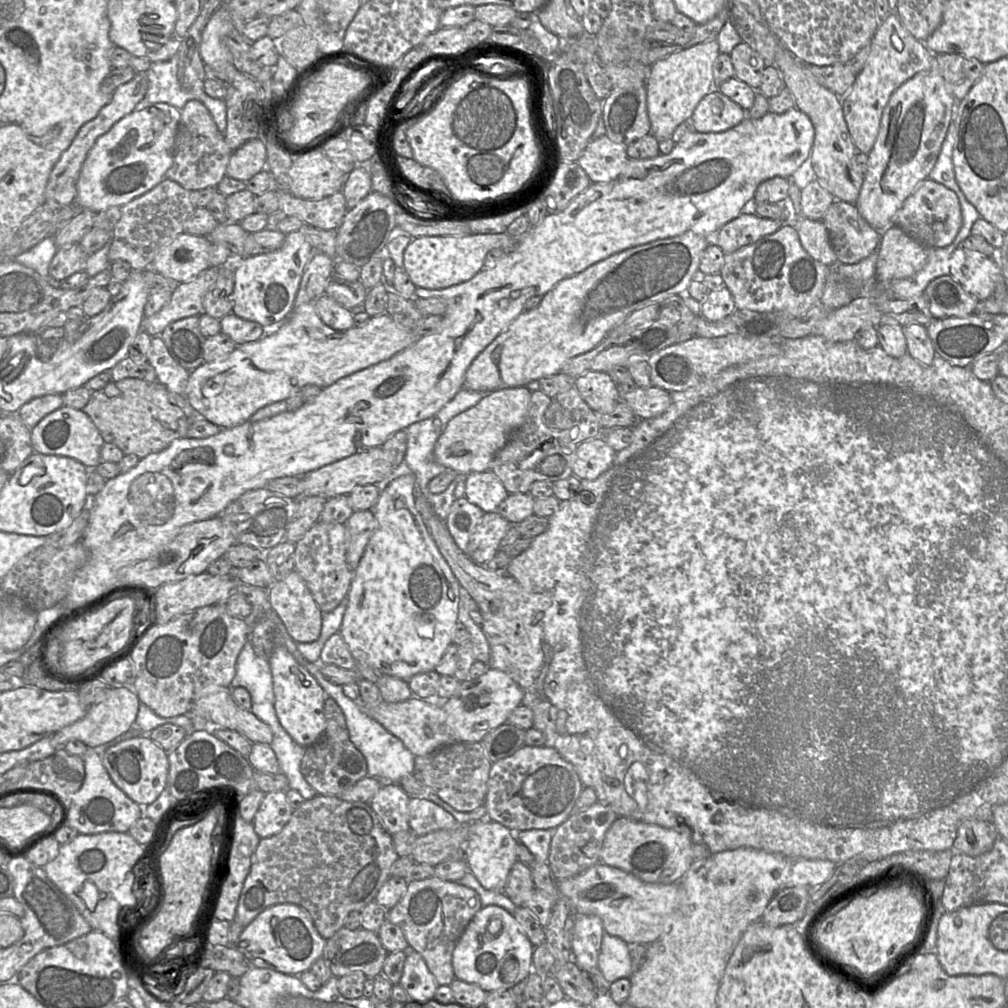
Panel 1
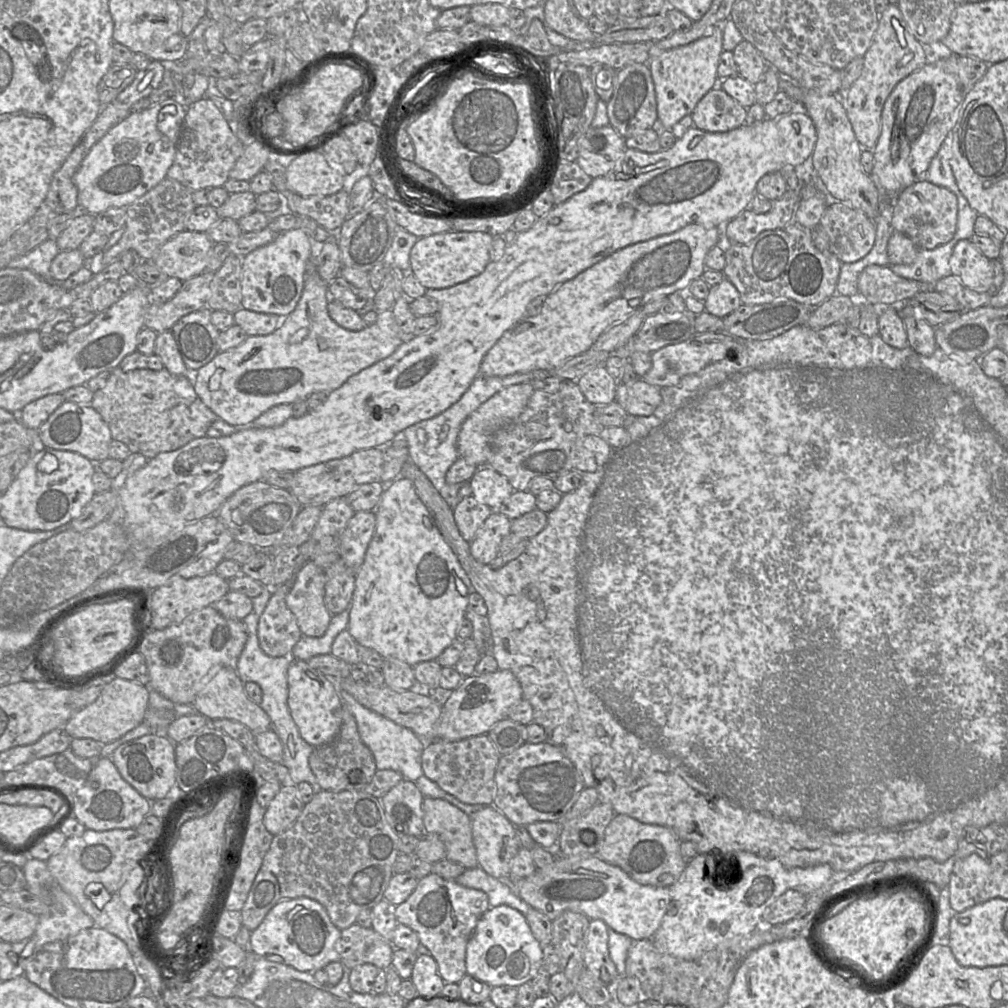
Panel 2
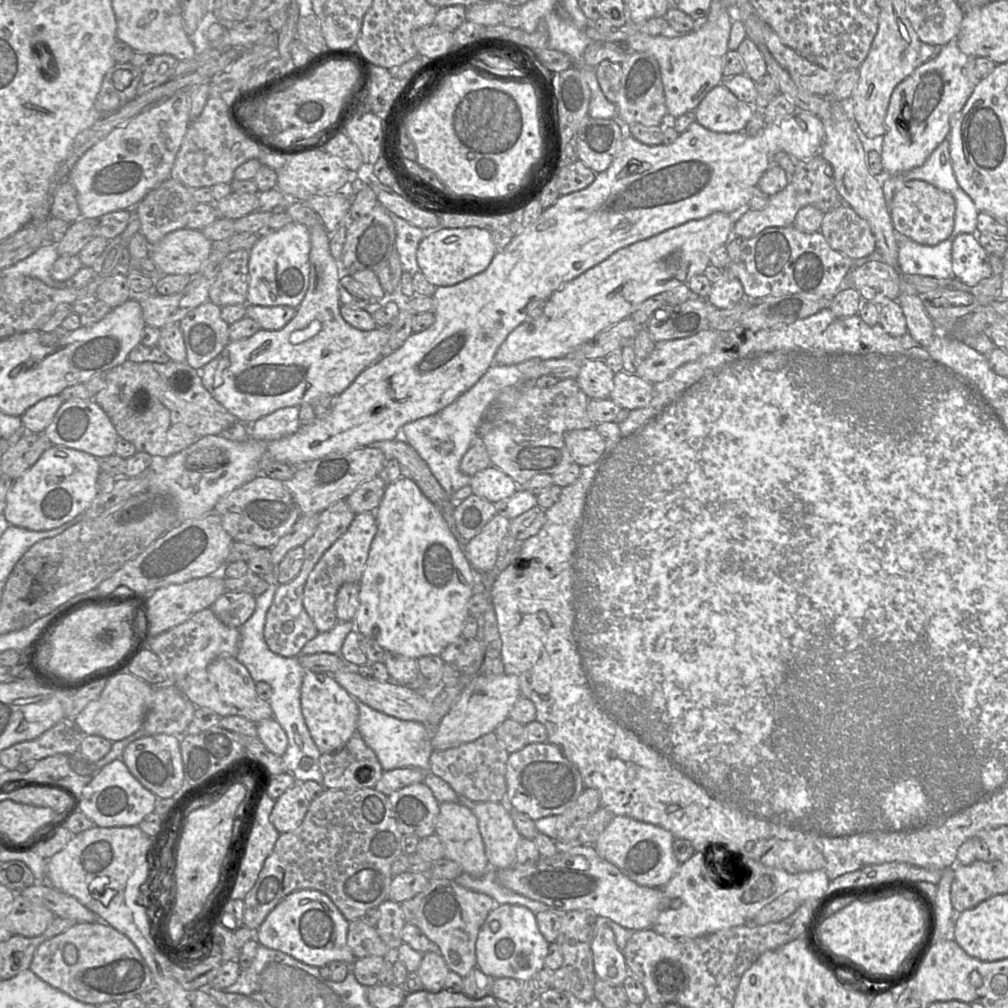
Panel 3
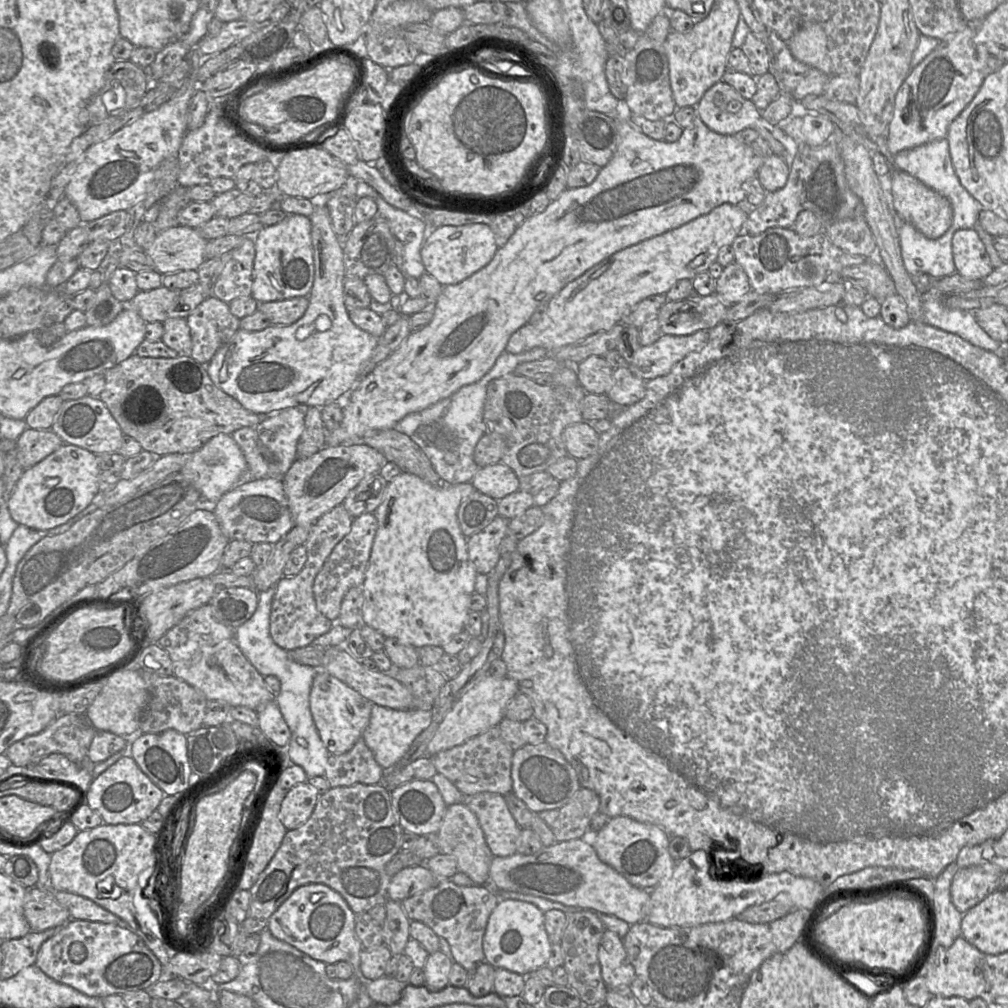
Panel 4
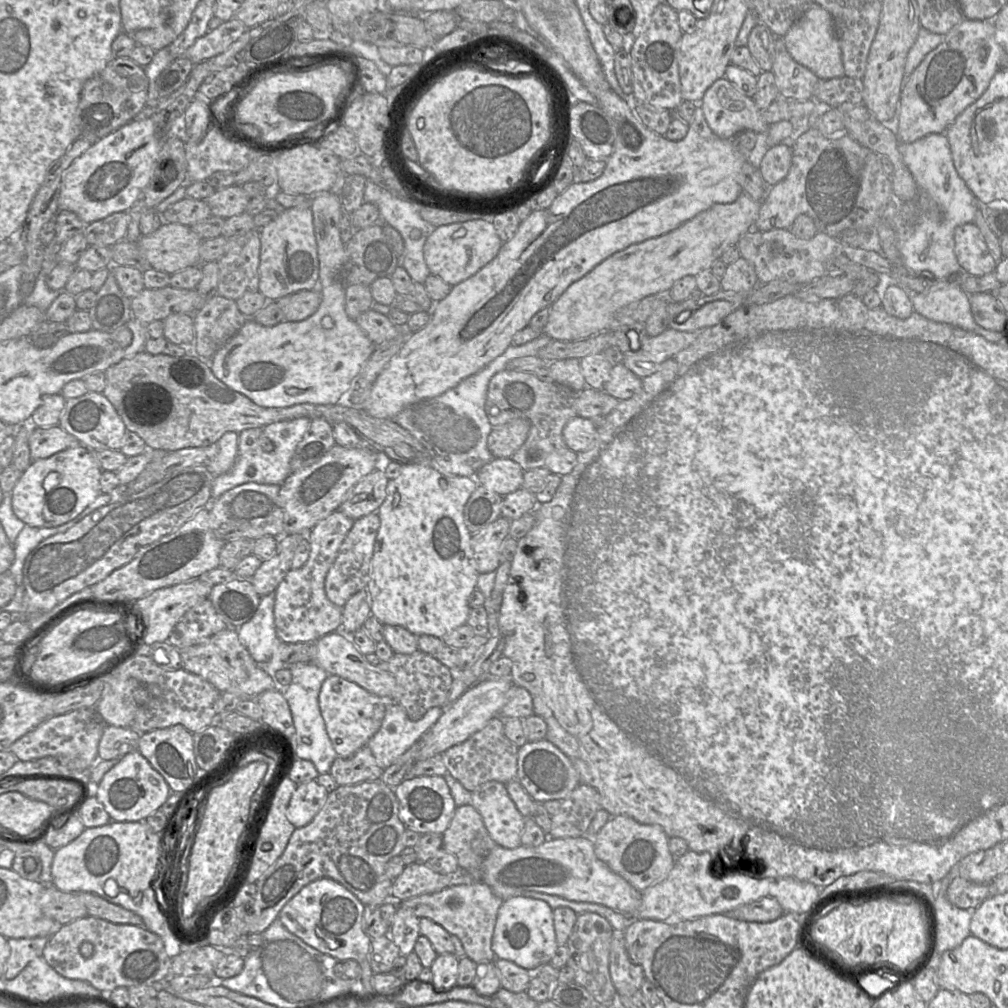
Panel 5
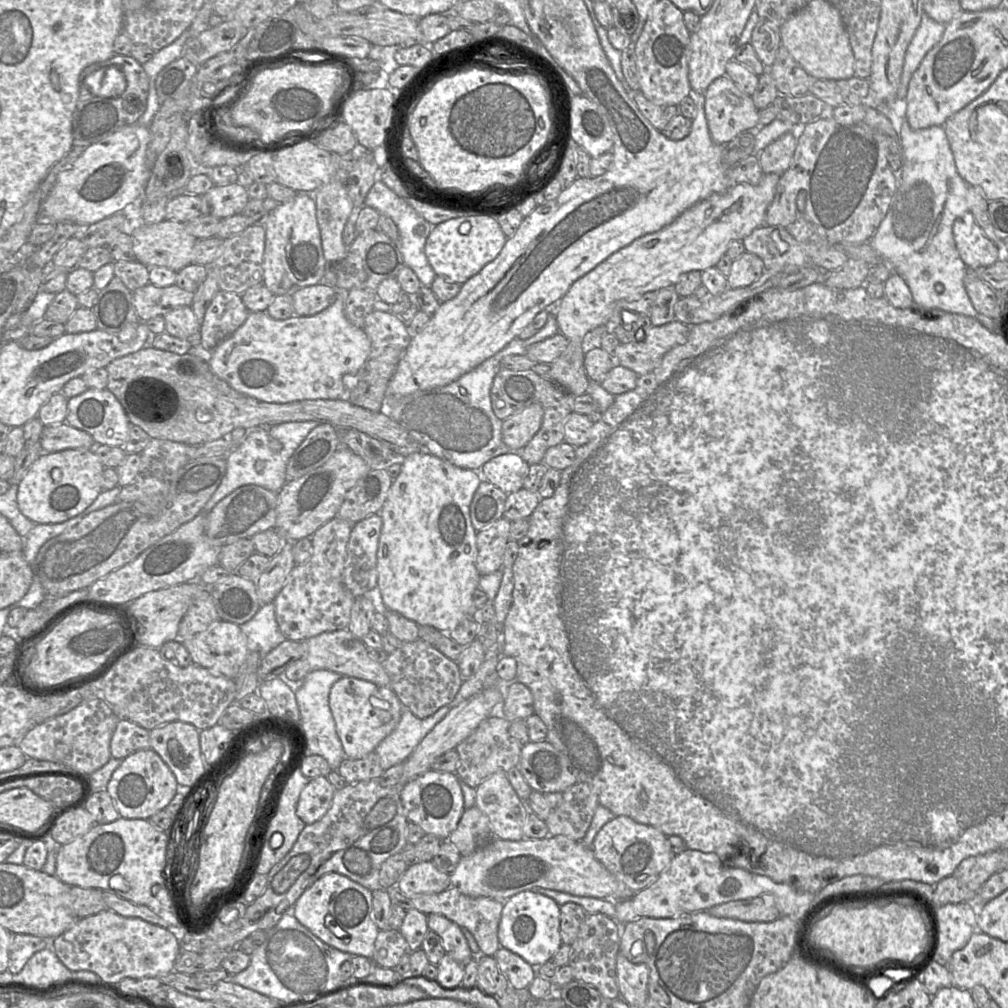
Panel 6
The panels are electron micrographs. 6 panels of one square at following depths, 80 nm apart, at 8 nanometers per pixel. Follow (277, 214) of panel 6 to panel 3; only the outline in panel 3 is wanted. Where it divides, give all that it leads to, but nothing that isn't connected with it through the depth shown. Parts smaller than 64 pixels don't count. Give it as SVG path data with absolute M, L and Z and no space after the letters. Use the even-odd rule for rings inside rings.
M291 222L276 231L264 231L249 251L246 305L290 306L297 308L309 286L310 230Z

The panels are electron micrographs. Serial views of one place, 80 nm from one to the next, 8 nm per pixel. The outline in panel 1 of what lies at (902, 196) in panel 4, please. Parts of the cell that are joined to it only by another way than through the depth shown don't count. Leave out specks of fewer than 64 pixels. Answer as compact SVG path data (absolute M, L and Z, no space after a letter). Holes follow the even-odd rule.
M929 178L921 181L904 201L892 224L927 247L942 248L950 245L962 225L962 213L957 195L949 188Z

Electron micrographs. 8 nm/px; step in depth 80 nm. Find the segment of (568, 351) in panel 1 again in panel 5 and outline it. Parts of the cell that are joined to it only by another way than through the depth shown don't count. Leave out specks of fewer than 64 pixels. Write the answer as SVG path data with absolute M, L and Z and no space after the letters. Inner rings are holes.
M742 192L732 203L714 204L677 229L664 235L632 244L626 249L614 253L565 290L550 306L548 321L542 329L527 326L513 336L512 344L523 345L541 335L547 335L552 340L577 341L604 331L613 333L613 318L623 307L640 301L649 295L668 294L673 284L684 276L696 276L704 270L709 270L712 264L720 259L725 250L730 246L737 245L739 240L754 228L760 205L760 201L755 201L747 193Z

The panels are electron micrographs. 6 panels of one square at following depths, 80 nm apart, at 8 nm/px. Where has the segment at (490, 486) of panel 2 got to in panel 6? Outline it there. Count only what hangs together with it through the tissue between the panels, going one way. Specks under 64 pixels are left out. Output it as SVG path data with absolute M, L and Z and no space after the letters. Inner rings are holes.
M509 452L483 464L481 476L506 494L510 494L523 488L523 480L529 466L519 453Z

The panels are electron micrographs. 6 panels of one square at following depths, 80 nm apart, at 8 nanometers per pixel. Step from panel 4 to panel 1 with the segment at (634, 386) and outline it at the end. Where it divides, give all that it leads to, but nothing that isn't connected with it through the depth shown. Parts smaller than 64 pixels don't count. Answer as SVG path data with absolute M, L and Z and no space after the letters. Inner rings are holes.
M655 386L637 387L635 391L622 397L633 411L636 419L647 419L660 416L671 404L671 393Z

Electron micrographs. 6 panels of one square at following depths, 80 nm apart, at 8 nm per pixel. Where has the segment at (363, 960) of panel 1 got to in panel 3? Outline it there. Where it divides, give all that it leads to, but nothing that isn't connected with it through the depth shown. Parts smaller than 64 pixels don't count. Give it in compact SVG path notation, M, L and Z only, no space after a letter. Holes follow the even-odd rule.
M361 919L349 922L347 944L356 959L369 956L383 956L385 960L392 963L397 960L396 951L389 950L380 938L376 928L365 924Z

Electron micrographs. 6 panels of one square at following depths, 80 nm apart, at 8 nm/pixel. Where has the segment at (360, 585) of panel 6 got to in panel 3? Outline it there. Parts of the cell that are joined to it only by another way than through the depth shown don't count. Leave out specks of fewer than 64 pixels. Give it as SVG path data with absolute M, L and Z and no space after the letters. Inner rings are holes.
M375 512L355 515L347 531L325 551L310 572L304 587L303 606L319 633L330 630L338 622L335 602L339 588L345 583L360 582L377 527Z

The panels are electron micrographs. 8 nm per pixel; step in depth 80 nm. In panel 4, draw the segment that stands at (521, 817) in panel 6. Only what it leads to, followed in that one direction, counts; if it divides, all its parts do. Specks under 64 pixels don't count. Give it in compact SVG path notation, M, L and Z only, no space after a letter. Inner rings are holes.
M482 792L464 803L477 816L493 856L508 857L517 853L522 828L510 813L505 796Z

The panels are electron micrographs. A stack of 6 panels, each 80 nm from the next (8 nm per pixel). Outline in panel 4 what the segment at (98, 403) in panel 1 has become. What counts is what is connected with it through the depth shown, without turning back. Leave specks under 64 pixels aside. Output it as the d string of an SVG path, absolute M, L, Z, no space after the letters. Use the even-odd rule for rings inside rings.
M134 353L105 372L105 387L98 397L105 403L122 432L137 440L143 450L156 457L173 453L191 454L218 434L232 434L242 427L256 427L264 418L278 413L259 415L245 409L212 382L206 366L191 356L156 358L141 357Z

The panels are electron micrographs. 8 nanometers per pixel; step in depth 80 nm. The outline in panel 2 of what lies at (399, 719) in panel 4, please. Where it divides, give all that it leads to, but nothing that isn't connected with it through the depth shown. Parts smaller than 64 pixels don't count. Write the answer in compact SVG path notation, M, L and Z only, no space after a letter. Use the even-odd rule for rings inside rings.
M332 681L344 703L347 703L353 714L357 729L363 743L371 750L377 770L394 770L399 772L404 780L417 781L424 776L422 770L422 753L425 743L410 729L400 726L392 720L364 707L350 693L343 690L340 681Z

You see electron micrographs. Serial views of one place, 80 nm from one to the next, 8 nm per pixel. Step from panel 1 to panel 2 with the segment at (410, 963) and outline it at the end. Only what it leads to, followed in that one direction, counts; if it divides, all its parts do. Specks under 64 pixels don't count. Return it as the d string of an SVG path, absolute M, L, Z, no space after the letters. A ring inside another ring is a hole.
M420 947L417 952L410 980L420 997L431 999L439 996L445 982L438 972L437 963L424 947Z

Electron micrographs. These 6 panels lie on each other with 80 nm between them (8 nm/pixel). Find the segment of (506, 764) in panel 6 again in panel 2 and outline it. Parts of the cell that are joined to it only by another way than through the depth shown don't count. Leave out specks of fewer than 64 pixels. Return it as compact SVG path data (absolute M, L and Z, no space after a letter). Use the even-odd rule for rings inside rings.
M487 734L448 742L435 740L422 753L424 776L465 804L492 805L496 796L495 772L501 755Z

